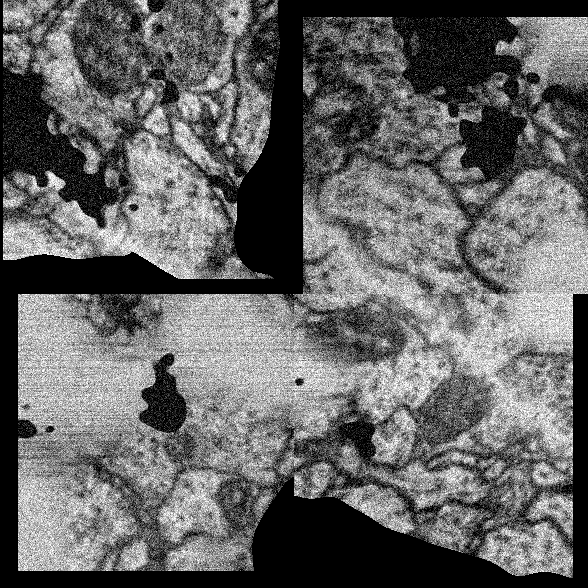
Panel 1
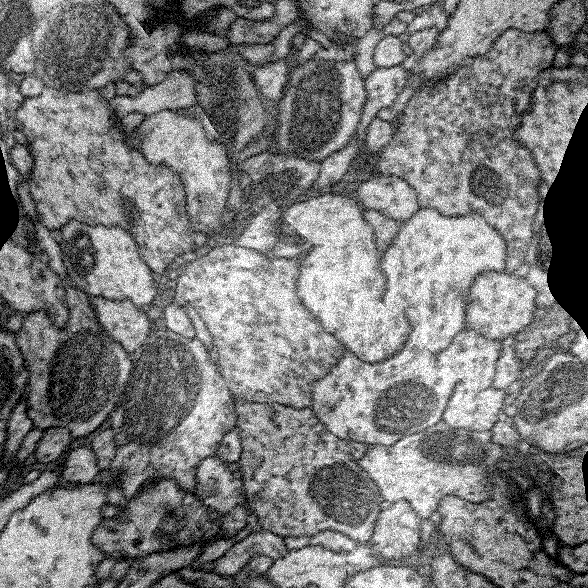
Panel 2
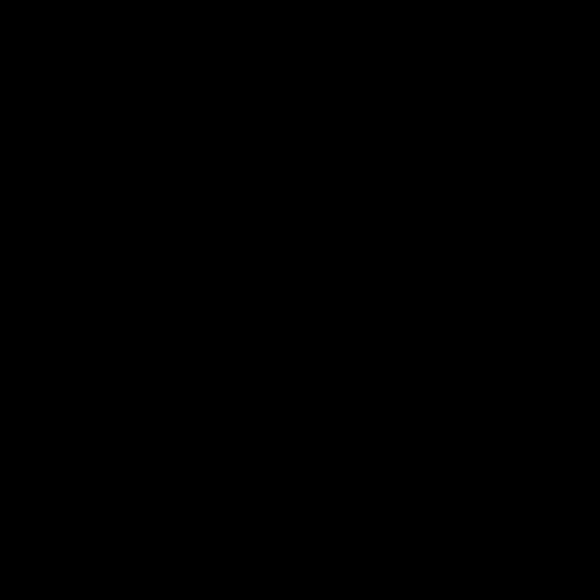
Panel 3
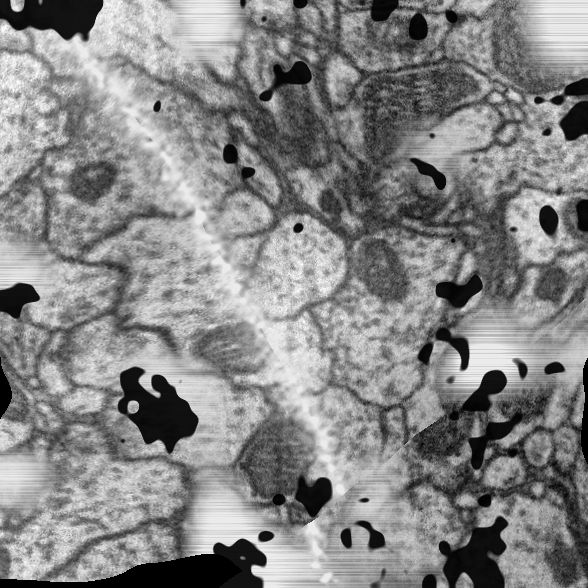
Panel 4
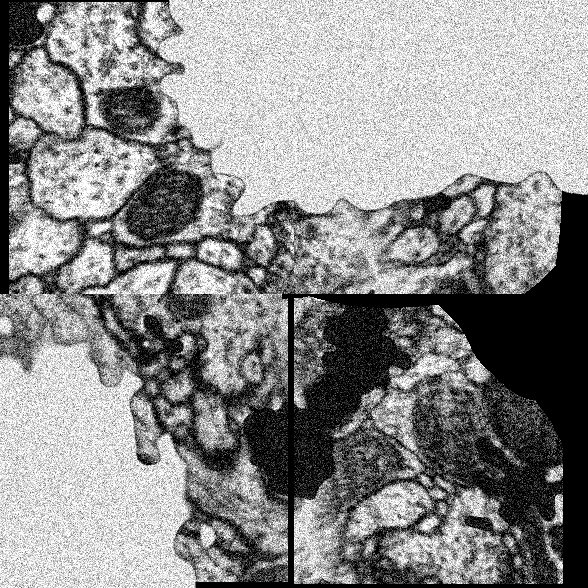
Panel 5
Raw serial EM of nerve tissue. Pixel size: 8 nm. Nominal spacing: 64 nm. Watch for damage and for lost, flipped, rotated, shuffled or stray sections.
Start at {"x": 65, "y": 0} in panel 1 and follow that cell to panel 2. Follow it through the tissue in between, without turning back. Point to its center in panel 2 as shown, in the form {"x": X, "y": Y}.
{"x": 205, "y": 338}

